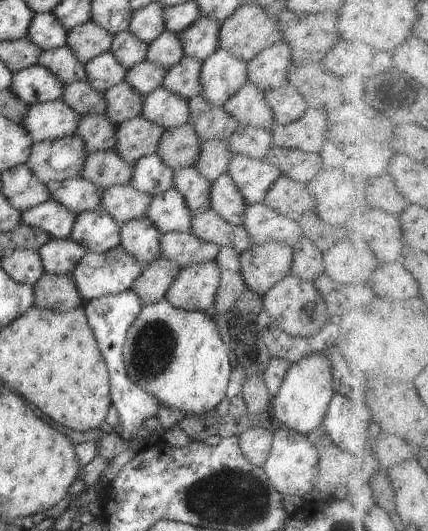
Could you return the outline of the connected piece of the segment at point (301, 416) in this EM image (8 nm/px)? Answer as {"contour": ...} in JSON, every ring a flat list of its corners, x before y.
{"contour":[[309,354,309,356,292,363,279,390,275,396,271,396,272,420,278,426,285,426,287,429,305,435,315,430,323,422,329,401,335,392,332,362,327,355,320,354]]}

